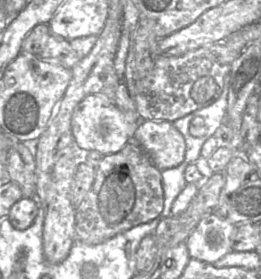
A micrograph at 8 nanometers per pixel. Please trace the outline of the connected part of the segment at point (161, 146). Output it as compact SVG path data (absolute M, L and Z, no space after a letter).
M142 120L133 141L143 148L160 170L177 167L185 159L185 139L169 121Z

